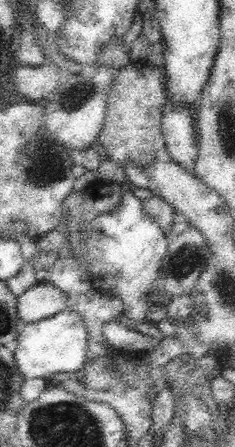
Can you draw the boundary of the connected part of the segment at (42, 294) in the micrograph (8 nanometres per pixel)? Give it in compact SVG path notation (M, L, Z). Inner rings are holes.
M37 283L17 297L17 311L23 323L35 323L66 308L68 297L58 287Z

